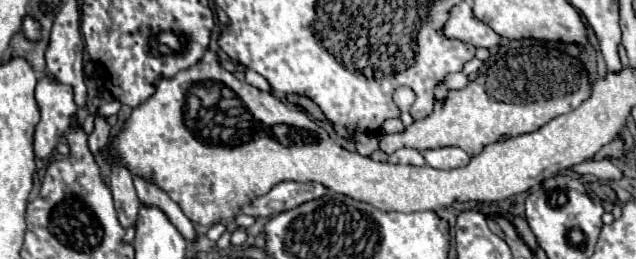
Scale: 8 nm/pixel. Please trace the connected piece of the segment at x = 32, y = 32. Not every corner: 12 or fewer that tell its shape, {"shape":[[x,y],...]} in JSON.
{"shape":[[26,17],[22,33],[28,39],[40,37],[40,25]]}

